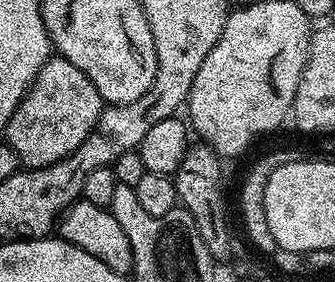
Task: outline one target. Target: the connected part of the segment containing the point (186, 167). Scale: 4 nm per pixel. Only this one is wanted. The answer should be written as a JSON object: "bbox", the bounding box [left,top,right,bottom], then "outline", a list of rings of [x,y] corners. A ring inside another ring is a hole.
{"bbox":[172,142,230,262],"outline":[[[205,142],[187,147],[178,171],[172,179],[181,207],[192,214],[196,226],[200,230],[200,238],[204,238],[204,246],[208,246],[215,261],[222,262],[230,256],[230,220],[226,217],[226,196],[222,193],[222,164],[217,152]]]}

